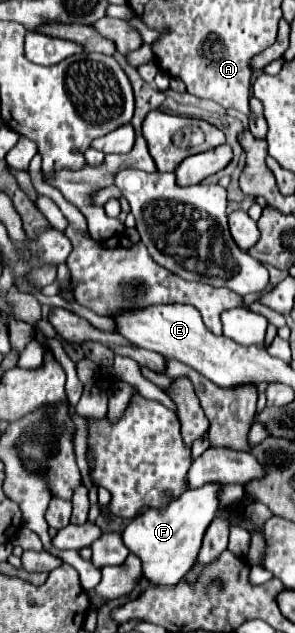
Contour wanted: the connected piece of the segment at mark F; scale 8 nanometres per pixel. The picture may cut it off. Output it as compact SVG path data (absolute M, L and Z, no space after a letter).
M205 485L193 491L185 491L179 495L179 499L175 499L175 503L167 503L163 511L145 511L125 527L123 541L127 549L141 559L143 577L151 585L173 587L173 583L179 583L195 565L199 547L203 545L203 535L215 513L221 509L217 491L219 485Z

